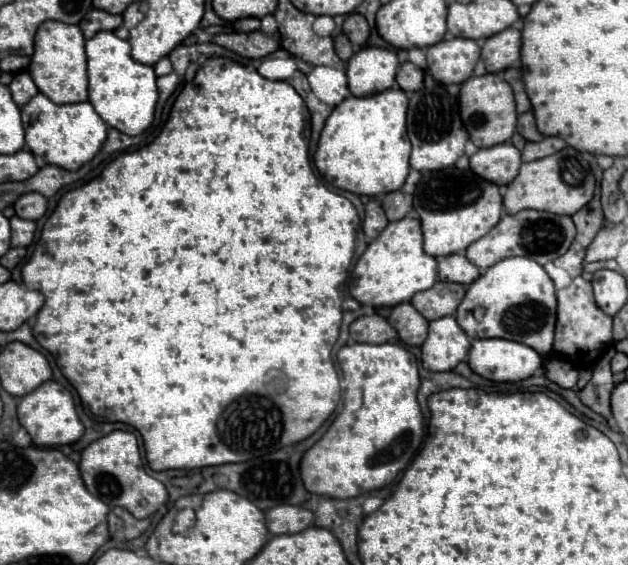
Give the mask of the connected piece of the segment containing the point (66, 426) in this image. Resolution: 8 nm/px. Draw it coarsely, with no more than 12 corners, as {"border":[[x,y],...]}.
{"border":[[46,381],[22,397],[18,421],[38,447],[84,433],[72,393]]}

